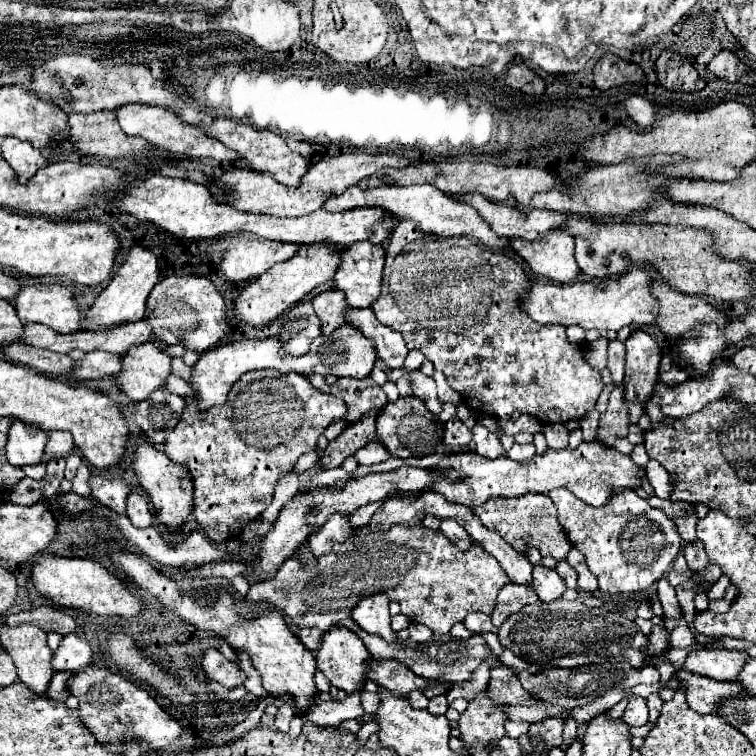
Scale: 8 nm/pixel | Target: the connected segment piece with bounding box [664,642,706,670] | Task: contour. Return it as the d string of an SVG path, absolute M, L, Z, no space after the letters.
M694 642L692 646L688 646L688 648L670 648L668 652L666 652L666 662L670 662L676 670L680 670L682 668L682 664L684 664L684 660L688 658L688 654L690 652L694 652L694 650L700 650L700 648L704 648L706 644L698 644L698 642Z

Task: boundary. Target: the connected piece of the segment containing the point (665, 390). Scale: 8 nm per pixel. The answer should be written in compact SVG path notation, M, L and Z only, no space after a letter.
M732 362L716 364L706 378L698 376L668 388L664 382L656 382L652 394L660 396L660 410L664 416L682 418L694 412L700 412L706 404L718 400L724 390L730 386L728 380L736 374L736 366Z

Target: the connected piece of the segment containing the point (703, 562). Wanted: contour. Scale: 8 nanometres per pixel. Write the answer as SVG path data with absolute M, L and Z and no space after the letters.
M694 540L694 542L686 544L682 554L684 554L686 562L688 562L688 568L694 570L694 572L702 572L710 562L706 552L704 552L704 544L700 544L700 540Z

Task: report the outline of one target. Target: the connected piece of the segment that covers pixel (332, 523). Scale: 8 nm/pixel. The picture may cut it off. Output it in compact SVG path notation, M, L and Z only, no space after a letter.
M332 514L332 518L308 540L308 548L312 548L312 552L316 552L316 556L328 554L328 550L332 550L332 546L336 542L348 540L348 536L352 536L354 528L348 524L344 514Z

